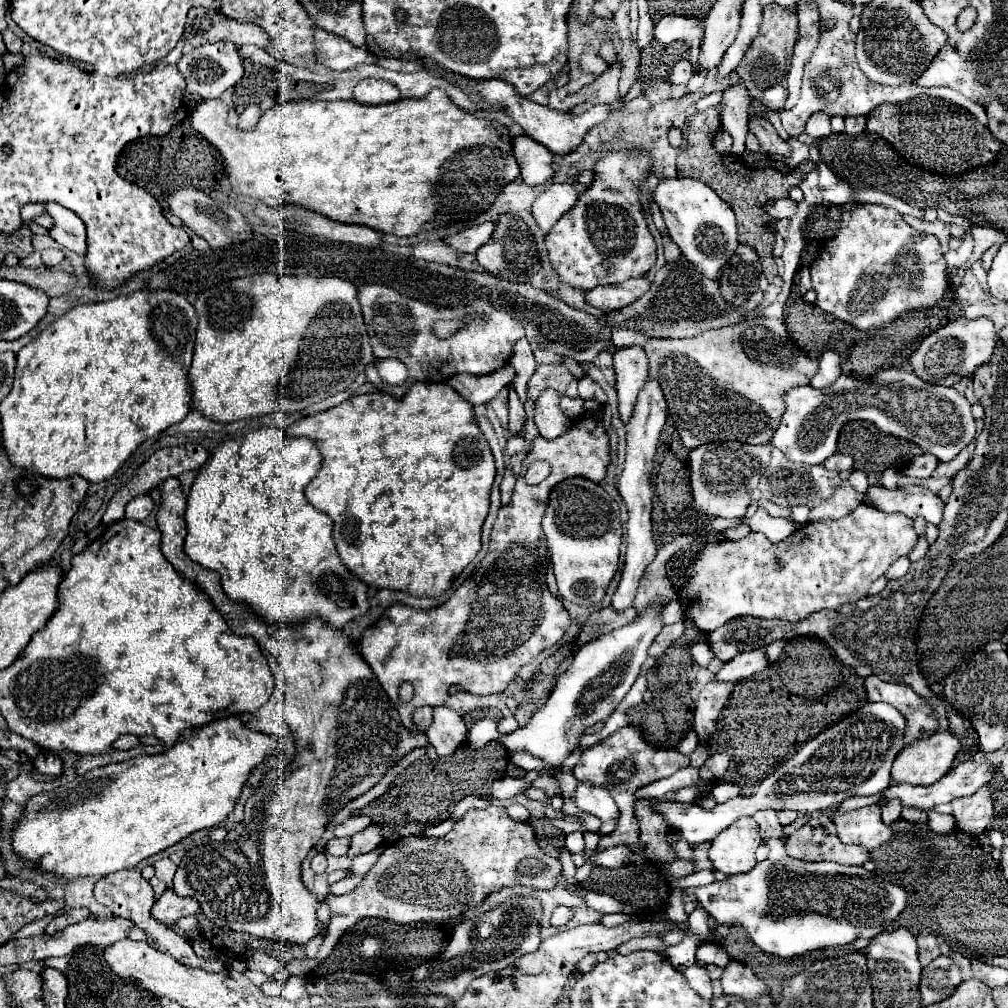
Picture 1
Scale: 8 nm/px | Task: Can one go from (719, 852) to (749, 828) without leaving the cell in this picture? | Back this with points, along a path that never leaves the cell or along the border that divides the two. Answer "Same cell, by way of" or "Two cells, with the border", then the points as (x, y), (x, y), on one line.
Same cell, by way of (740, 849)

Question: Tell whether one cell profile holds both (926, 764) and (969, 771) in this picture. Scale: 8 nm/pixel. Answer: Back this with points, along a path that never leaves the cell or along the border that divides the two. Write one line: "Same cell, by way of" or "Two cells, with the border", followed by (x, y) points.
Two cells, with the border (898, 785), (929, 786), (929, 784), (934, 784), (941, 778), (944, 778), (951, 771), (951, 768), (954, 768), (954, 765)

